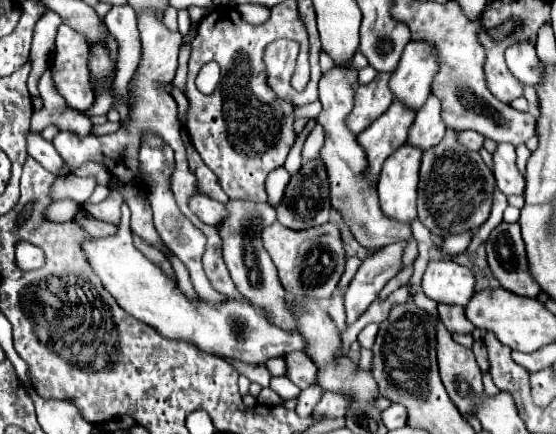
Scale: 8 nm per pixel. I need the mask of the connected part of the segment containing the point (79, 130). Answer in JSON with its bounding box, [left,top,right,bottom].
[31,68,93,137]

